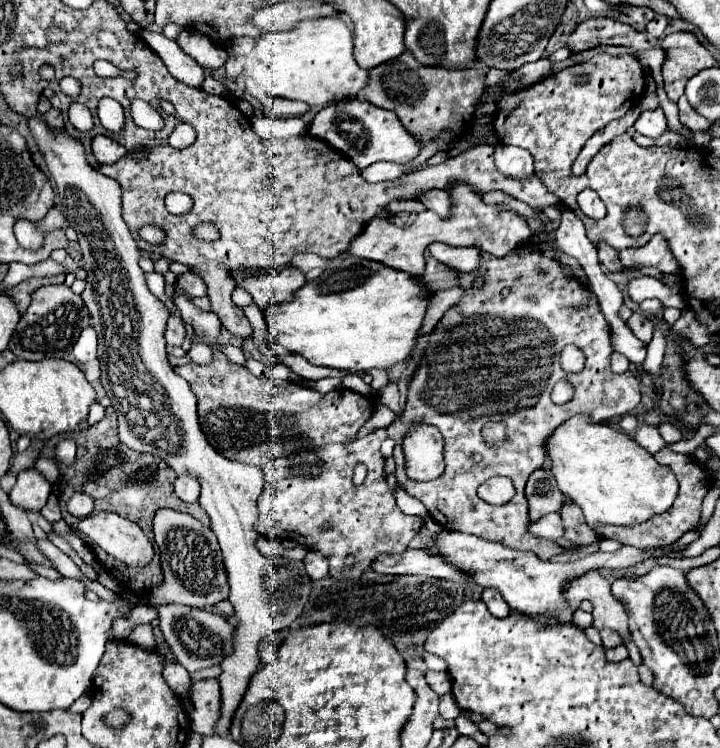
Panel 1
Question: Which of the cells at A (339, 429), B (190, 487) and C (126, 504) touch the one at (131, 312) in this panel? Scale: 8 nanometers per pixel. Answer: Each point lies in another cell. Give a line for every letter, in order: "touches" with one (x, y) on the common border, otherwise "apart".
A: touches (218, 451)
B: touches (196, 479)
C: touches (135, 449)

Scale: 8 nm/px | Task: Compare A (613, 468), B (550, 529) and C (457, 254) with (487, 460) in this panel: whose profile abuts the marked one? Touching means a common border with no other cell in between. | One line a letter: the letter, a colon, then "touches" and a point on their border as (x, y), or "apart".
A: touches (567, 421)
B: touches (535, 535)
C: touches (475, 269)

